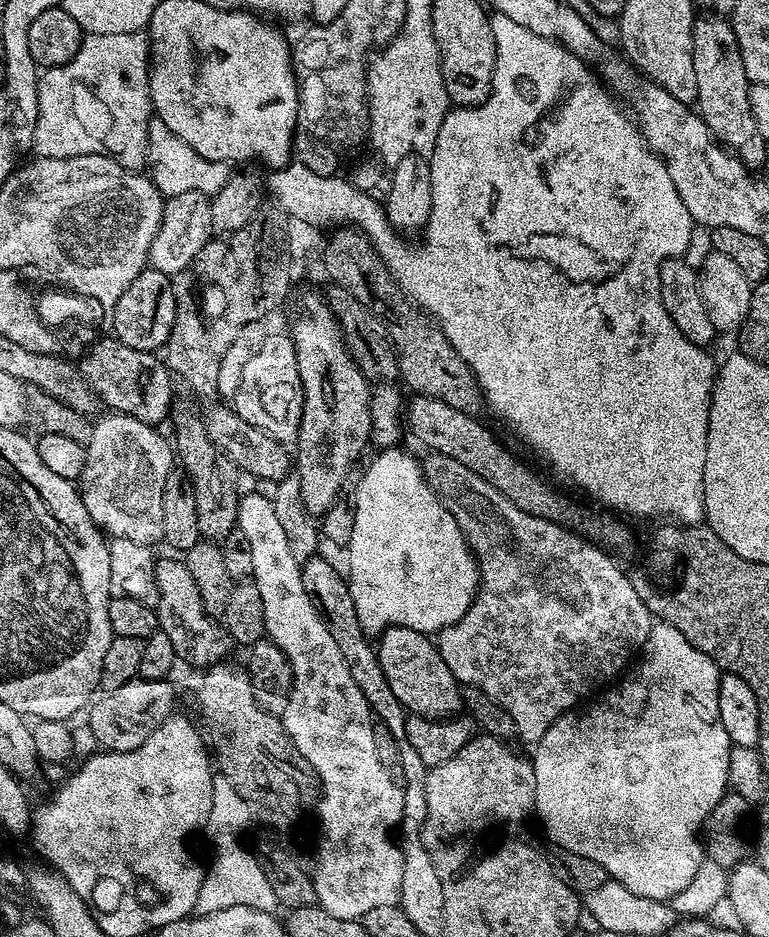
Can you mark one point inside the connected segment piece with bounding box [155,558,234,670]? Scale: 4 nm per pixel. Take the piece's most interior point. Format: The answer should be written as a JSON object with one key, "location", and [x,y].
{"location":[197,638]}

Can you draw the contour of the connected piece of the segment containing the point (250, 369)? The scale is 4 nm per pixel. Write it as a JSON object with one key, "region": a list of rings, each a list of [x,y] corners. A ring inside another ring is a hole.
{"region":[[[270,334],[262,350],[242,370],[242,386],[234,397],[234,409],[243,421],[281,442],[295,441],[302,422],[304,383],[298,372],[298,358],[291,335]]]}

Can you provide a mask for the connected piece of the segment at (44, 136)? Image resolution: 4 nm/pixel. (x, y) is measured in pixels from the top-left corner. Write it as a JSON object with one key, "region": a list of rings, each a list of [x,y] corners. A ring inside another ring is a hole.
{"region":[[[147,31],[85,35],[78,54],[62,66],[39,73],[38,118],[30,145],[37,157],[109,156],[134,173],[148,162],[148,122],[154,109],[148,89]]]}

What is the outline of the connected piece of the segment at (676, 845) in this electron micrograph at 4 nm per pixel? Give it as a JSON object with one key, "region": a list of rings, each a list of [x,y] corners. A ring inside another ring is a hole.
{"region":[[[656,622],[653,623],[648,640],[644,643],[639,660],[640,665],[636,669],[633,667],[623,679],[616,682],[621,682],[621,684],[613,683],[607,689],[609,692],[597,704],[589,703],[584,706],[589,706],[589,708],[581,707],[579,710],[567,712],[565,716],[559,716],[550,726],[550,730],[546,730],[540,743],[535,745],[533,752],[536,753],[531,753],[530,756],[536,787],[534,812],[537,817],[540,815],[540,820],[544,823],[544,832],[557,844],[555,846],[557,849],[582,854],[582,858],[594,858],[594,862],[598,862],[598,866],[602,866],[611,879],[626,886],[626,890],[634,894],[642,894],[642,898],[668,902],[673,896],[686,890],[686,886],[690,886],[691,880],[694,879],[694,874],[698,874],[698,866],[702,862],[702,844],[701,841],[700,844],[696,841],[696,827],[699,824],[701,827],[702,822],[707,821],[714,806],[718,806],[729,791],[728,771],[730,770],[730,754],[734,745],[726,734],[726,726],[722,726],[718,714],[721,669],[717,668],[716,663],[706,654],[702,654],[700,648],[686,642],[686,638],[682,638],[682,634],[674,630],[674,626]]]}

